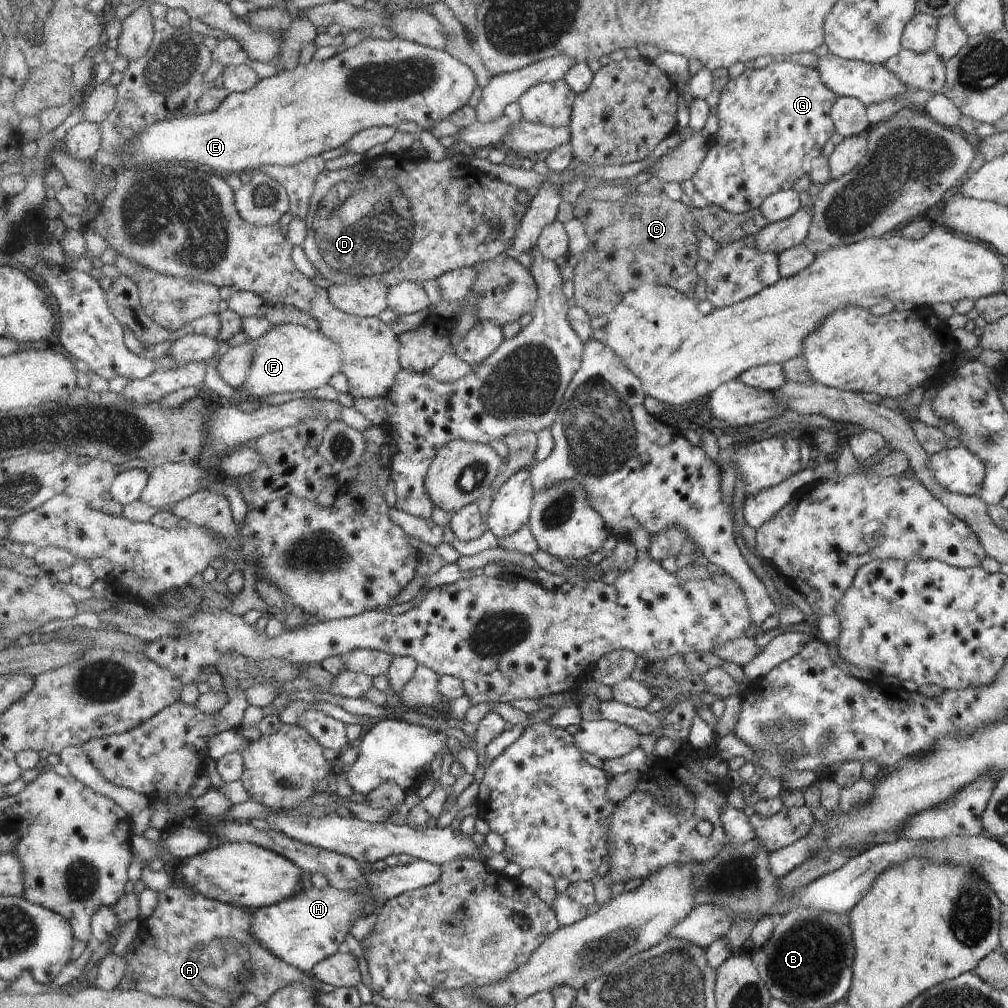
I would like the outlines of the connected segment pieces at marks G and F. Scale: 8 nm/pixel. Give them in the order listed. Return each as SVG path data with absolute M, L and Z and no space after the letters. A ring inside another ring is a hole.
M784 59L780 63L770 60L768 65L763 68L754 68L751 65L747 65L737 78L728 79L727 83L720 91L718 102L716 104L718 127L716 132L709 136L707 140L707 154L705 154L705 158L701 160L699 168L697 168L697 174L691 179L695 186L695 190L705 198L707 205L721 207L725 212L730 212L731 214L740 215L748 210L759 209L764 198L767 198L776 192L789 189L795 184L797 178L801 178L803 174L808 173L811 160L821 152L823 144L825 144L825 142L835 133L829 111L831 110L831 105L836 97L836 94L833 94L833 92L821 82L819 74L817 74L812 67L804 67L795 64L794 62L792 63L787 59Z
M291 323L276 325L271 332L251 341L256 346L253 366L244 393L256 400L262 396L292 392L311 392L329 385L335 374L343 369L341 346L321 331Z

